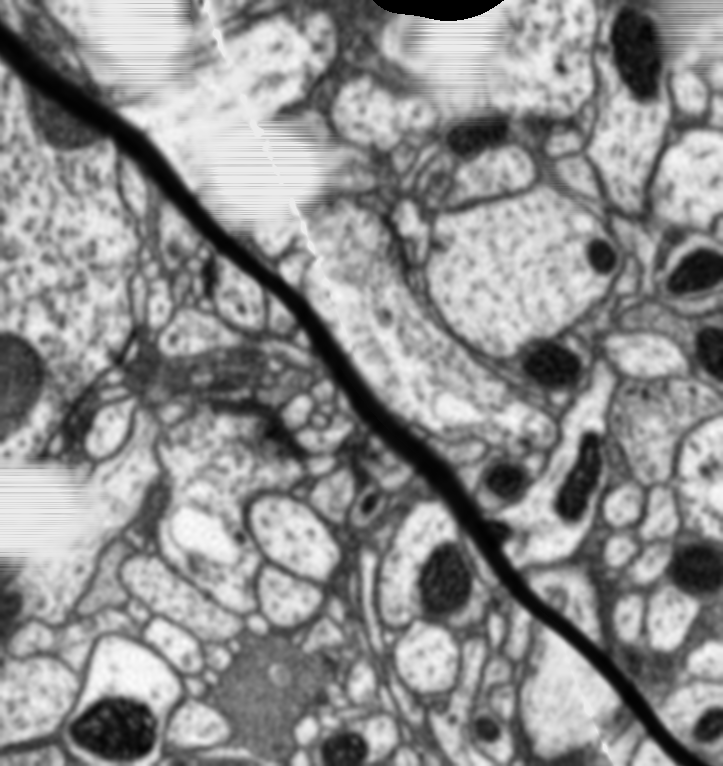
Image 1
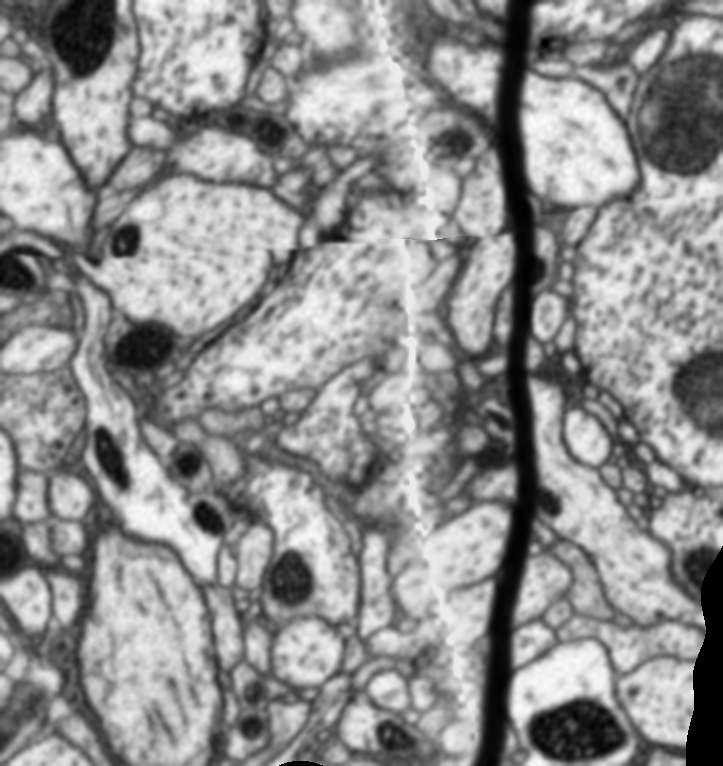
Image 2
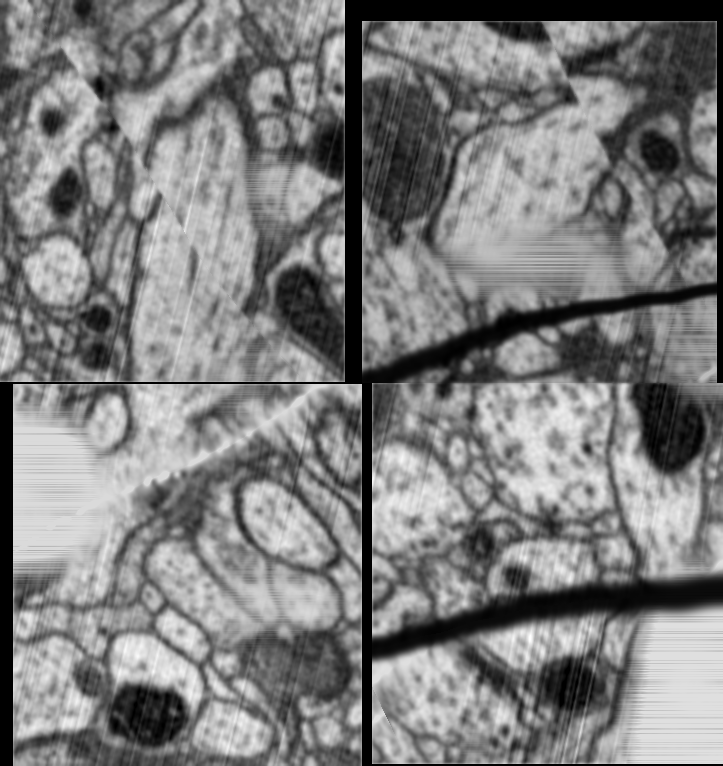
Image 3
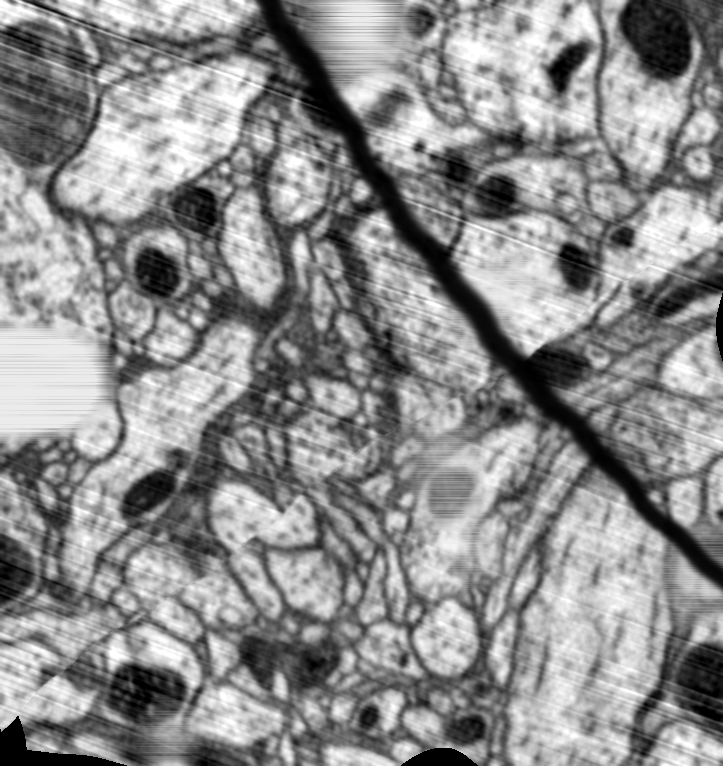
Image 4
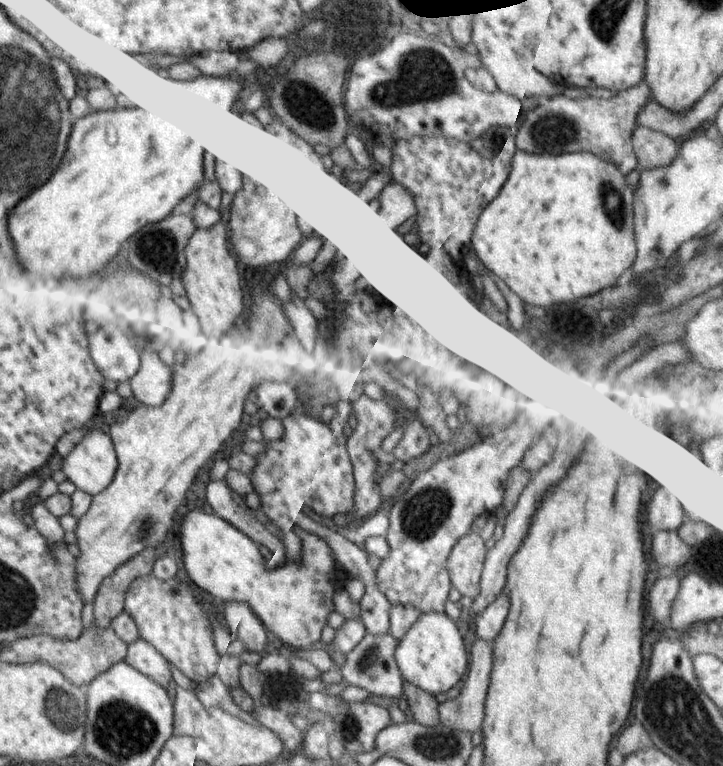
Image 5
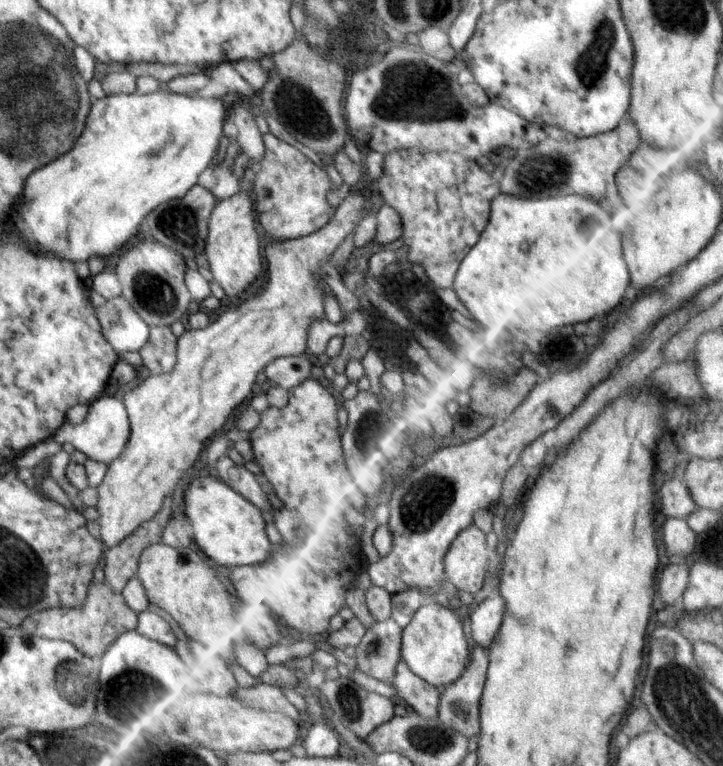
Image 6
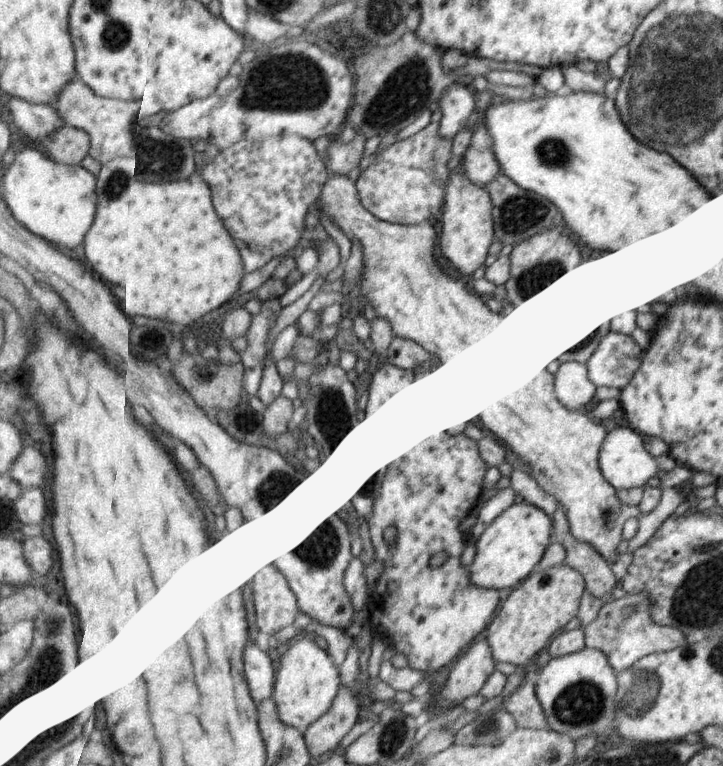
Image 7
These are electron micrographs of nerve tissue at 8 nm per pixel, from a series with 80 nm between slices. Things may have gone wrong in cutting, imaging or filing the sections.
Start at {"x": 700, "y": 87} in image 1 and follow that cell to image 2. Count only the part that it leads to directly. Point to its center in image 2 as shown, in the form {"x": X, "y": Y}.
{"x": 32, "y": 104}

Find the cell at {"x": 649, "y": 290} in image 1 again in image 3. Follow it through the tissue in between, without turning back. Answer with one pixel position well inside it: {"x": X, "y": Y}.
{"x": 533, "y": 568}

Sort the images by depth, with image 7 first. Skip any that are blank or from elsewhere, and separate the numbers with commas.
7, 6, 5, 4, 3, 2, 1

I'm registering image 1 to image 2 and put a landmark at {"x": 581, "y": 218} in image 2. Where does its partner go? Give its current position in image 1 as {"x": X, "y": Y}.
{"x": 130, "y": 196}

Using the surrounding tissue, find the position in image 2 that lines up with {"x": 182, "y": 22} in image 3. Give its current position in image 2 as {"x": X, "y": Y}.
{"x": 149, "y": 439}

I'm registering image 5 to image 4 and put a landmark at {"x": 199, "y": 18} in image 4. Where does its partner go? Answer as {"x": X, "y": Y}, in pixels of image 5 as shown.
{"x": 183, "y": 28}

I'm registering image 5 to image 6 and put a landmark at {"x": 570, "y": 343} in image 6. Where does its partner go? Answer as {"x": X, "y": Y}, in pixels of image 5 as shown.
{"x": 576, "y": 317}

